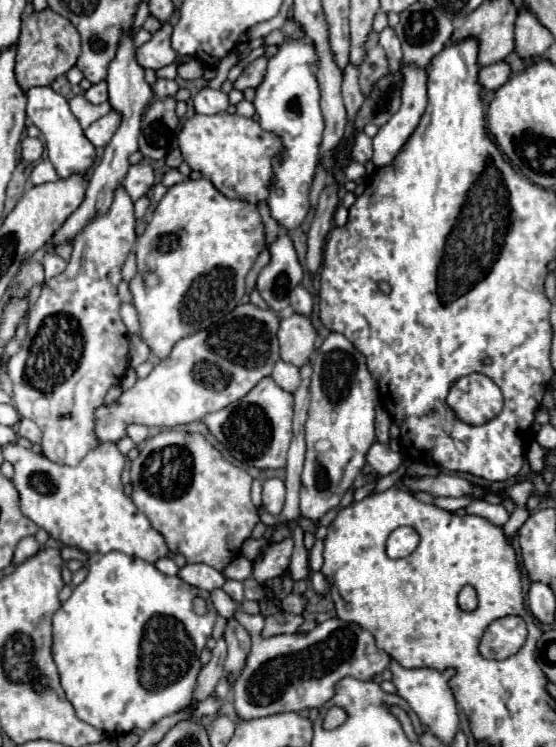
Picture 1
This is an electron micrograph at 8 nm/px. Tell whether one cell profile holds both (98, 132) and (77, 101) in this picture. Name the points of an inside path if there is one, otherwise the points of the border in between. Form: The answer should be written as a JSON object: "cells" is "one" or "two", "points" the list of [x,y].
{"cells":"two","points":[[84,130],[113,109]]}

